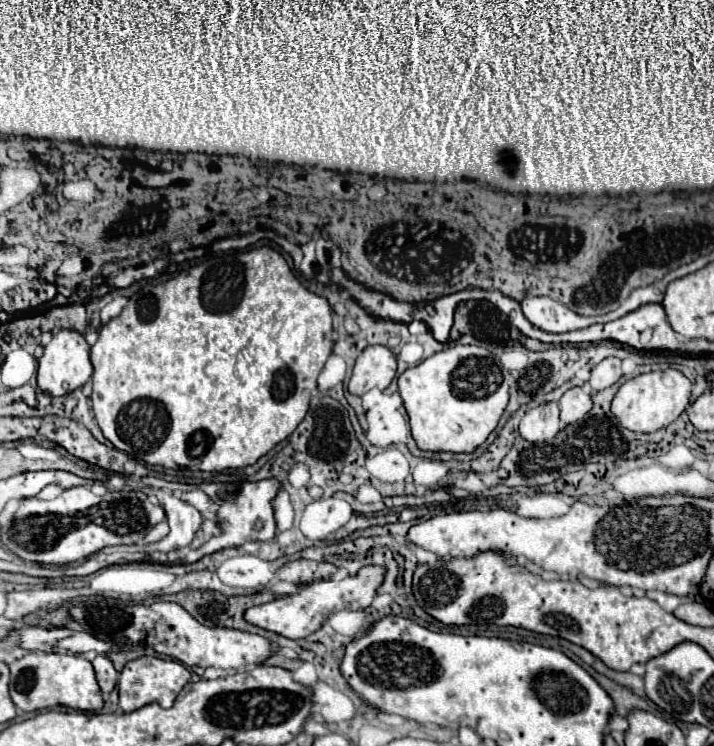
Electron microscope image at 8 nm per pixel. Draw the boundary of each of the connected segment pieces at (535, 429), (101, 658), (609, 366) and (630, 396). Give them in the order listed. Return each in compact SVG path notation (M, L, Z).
M548 402L526 412L520 422L520 436L528 442L546 442L560 432L558 404Z
M98 654L98 656L94 656L92 666L94 666L94 672L96 672L96 678L98 678L98 684L100 684L102 692L110 694L114 690L116 682L118 682L118 672L112 666L110 658L104 656L104 654Z
M606 358L598 366L594 366L592 376L590 376L590 388L592 392L600 392L604 388L610 388L614 382L622 378L622 368L620 368L620 358Z
M674 368L640 374L632 380L626 380L620 386L618 394L612 400L612 412L624 428L638 434L650 434L666 428L686 410L690 402L690 388L692 388L690 380Z

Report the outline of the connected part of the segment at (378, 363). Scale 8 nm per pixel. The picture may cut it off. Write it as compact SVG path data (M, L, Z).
M368 346L356 360L348 390L354 396L362 396L372 388L386 390L394 376L396 376L394 354L386 346Z

